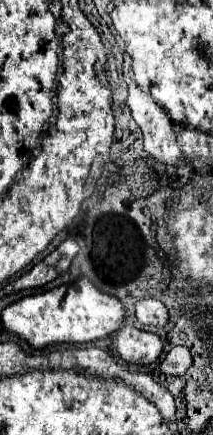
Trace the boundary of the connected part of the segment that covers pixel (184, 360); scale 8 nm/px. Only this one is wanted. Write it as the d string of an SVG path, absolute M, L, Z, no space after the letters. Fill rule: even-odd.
M172 347L166 357L160 361L160 369L164 375L184 375L186 369L192 365L192 355L186 347Z

